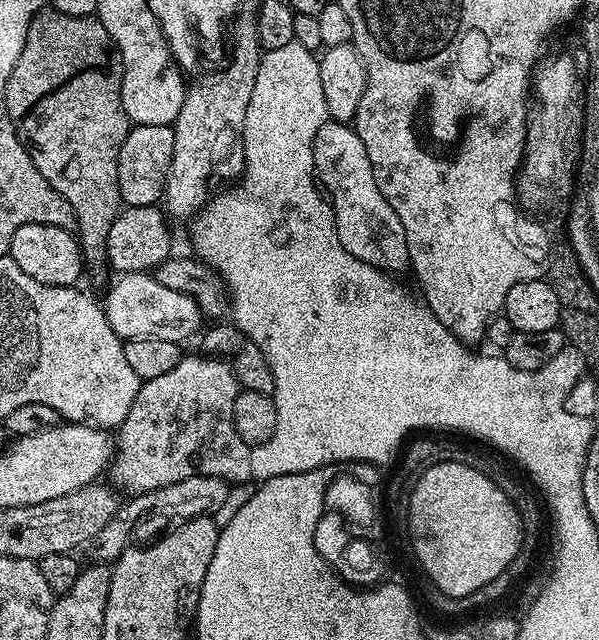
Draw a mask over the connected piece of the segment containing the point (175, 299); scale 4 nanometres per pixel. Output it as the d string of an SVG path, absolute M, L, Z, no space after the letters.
M151 273L122 274L115 279L108 299L103 299L104 314L112 331L122 340L130 338L157 338L181 344L201 329L202 315L198 305L189 294L174 292L166 284L158 284Z

